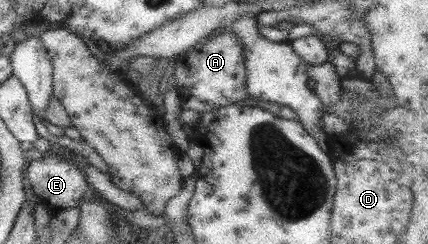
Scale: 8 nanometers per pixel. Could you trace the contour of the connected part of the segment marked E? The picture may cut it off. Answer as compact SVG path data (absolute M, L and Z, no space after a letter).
M45 155L42 160L26 160L25 174L33 193L53 212L79 206L81 196L89 188L84 174L67 161Z

